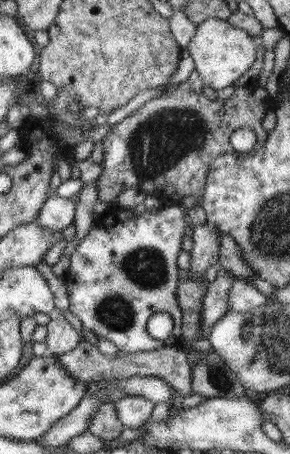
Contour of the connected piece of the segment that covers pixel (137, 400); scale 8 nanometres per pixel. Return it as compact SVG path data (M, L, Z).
M131 395L131 397L121 397L115 405L117 419L121 421L124 428L139 430L151 420L153 401L141 397L141 395Z

